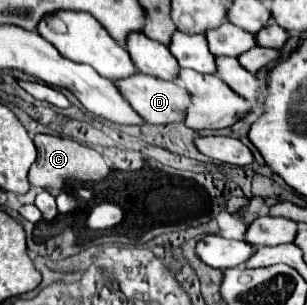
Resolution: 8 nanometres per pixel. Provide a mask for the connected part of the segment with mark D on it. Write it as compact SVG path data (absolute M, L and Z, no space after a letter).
M139 74L119 80L117 86L127 102L137 108L141 118L149 124L173 124L185 120L191 96L177 82Z

